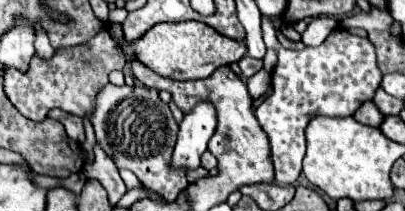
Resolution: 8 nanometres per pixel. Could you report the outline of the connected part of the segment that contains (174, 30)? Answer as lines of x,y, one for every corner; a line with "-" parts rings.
200,21
158,23
158,25
154,25
150,31
146,31
140,39
134,39
134,43
124,41
124,37
122,37
124,33
122,33
122,26
120,24
108,23
108,31
110,31
110,35
116,39
116,43
120,45
120,51
124,51
124,55
126,55
130,61
132,61
132,59
136,59
138,63
146,65
148,69
156,71
158,75
168,77
168,79
176,79
176,81
204,79
204,77
208,77
210,73
214,73
218,67
228,65
228,63
234,63
234,61
238,61
238,59
246,53
246,45
240,45
238,41
234,41
234,39
228,39
228,37
220,35
218,31
214,31
212,27
208,27
206,23
200,23

